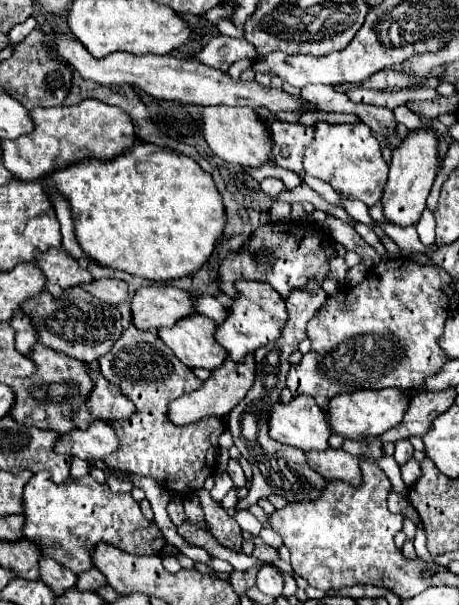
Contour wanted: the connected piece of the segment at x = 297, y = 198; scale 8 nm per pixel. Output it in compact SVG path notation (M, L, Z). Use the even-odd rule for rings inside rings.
M301 184L301 186L293 188L293 190L285 190L285 192L279 196L279 200L287 202L287 204L293 204L293 202L301 202L301 204L303 204L303 202L311 202L315 208L319 208L319 210L323 210L323 212L335 216L335 218L341 218L341 220L347 222L347 224L353 224L353 218L351 218L343 208L333 206L333 204L329 204L327 200L323 200L323 198L321 198L315 190L311 190L307 184Z

